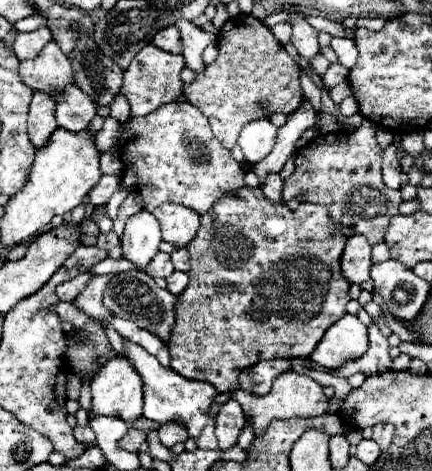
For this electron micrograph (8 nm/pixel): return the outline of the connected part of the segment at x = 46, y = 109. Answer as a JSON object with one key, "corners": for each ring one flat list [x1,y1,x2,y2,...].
{"corners":[[33,92,29,108,29,140,37,148,41,148,55,130,57,130,55,104,51,96,45,92]]}

